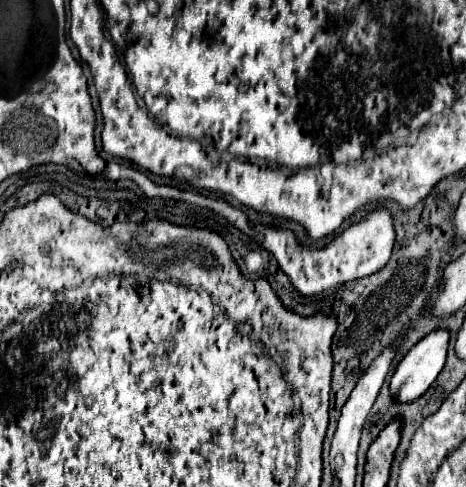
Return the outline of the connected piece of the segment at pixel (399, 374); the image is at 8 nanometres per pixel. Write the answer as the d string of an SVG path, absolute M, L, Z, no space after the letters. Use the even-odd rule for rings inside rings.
M436 329L404 355L390 379L390 393L396 401L414 401L428 391L444 367L448 339L448 329Z

